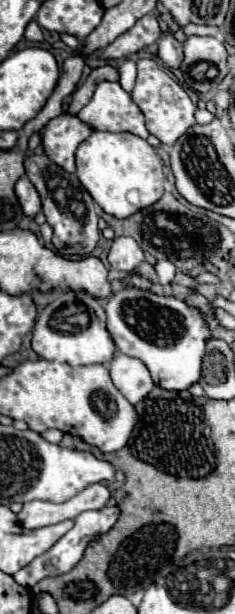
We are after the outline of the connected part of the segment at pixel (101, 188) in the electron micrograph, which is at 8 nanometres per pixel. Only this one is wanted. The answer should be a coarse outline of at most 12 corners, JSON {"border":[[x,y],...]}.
{"border":[[95,130],[77,176],[115,218],[153,206],[163,160],[129,132]]}

